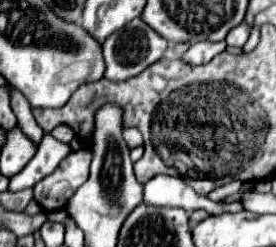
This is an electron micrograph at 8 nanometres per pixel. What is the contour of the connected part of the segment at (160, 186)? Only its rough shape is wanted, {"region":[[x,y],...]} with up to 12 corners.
{"region":[[154,176],[144,202],[178,206],[188,214],[240,212],[240,202],[220,204],[192,192],[180,178]]}

